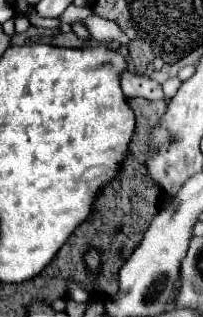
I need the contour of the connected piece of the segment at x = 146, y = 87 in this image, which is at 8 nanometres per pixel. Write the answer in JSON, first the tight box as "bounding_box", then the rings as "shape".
{"bounding_box":[121,71,163,99],"shape":[[[125,71],[121,77],[121,89],[123,93],[131,97],[143,97],[143,99],[163,99],[161,85],[149,77],[135,75],[131,71]]]}

